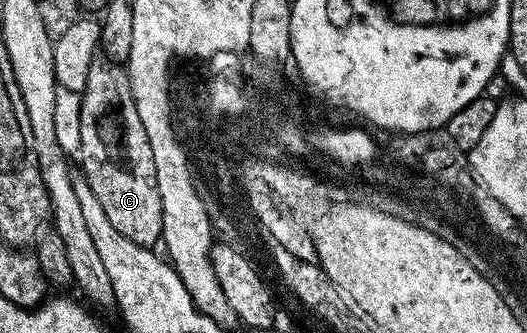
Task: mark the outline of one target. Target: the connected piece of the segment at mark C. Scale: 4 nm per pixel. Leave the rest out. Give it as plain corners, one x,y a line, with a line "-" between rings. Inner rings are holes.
106,58
92,63
82,99
81,142
77,153
77,160
83,163
82,179
87,180
93,194
97,194
97,202
101,202
109,222
113,222
113,230
125,234
129,242
137,242
143,248
158,245
163,234
163,211
161,194
157,190
157,170
153,162
153,149
149,147
149,134
145,134
145,126
141,126
126,71

